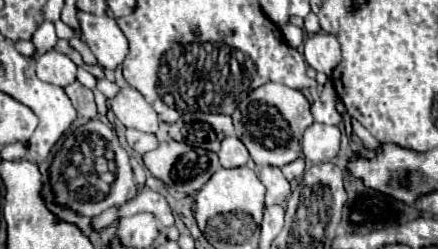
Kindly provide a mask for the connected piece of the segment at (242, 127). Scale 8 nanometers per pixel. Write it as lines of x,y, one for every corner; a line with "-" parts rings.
268,82
248,94
232,114
236,136
248,148
252,160
260,166
286,166
288,162
302,156
300,140
304,130
314,122
310,114
310,102
300,90
282,86
278,82

